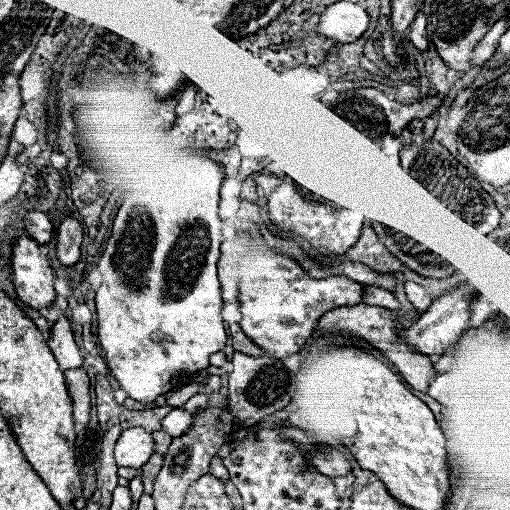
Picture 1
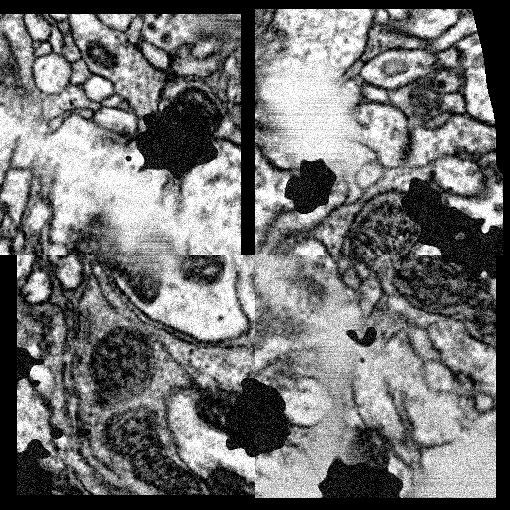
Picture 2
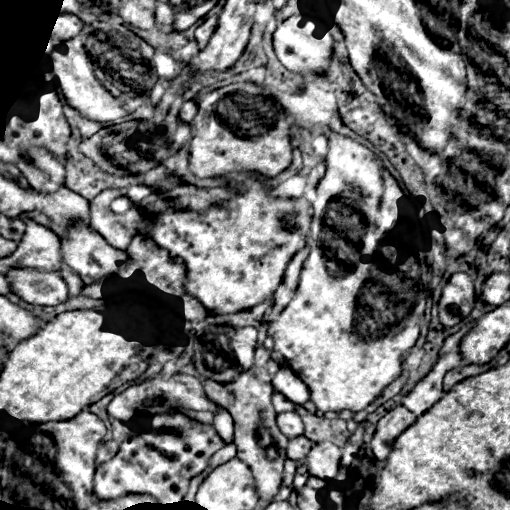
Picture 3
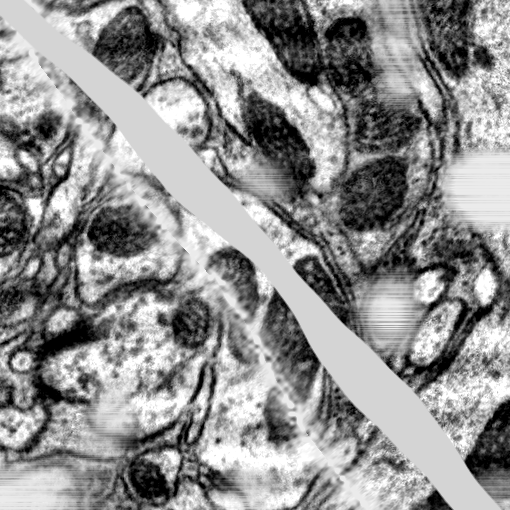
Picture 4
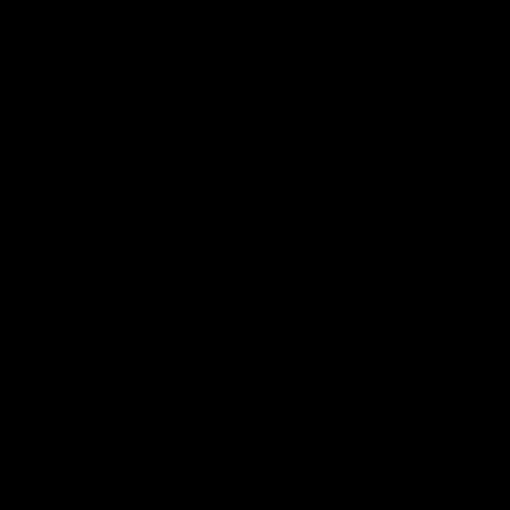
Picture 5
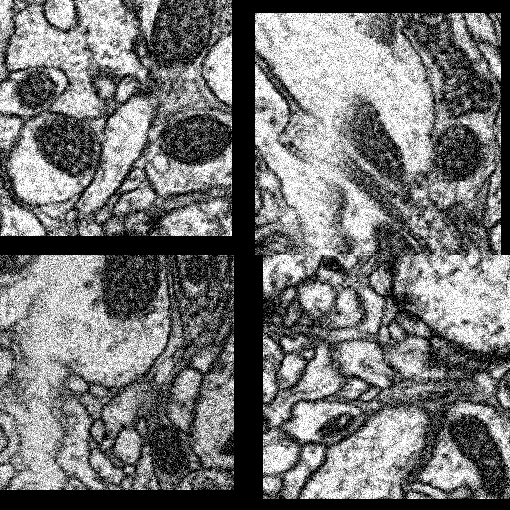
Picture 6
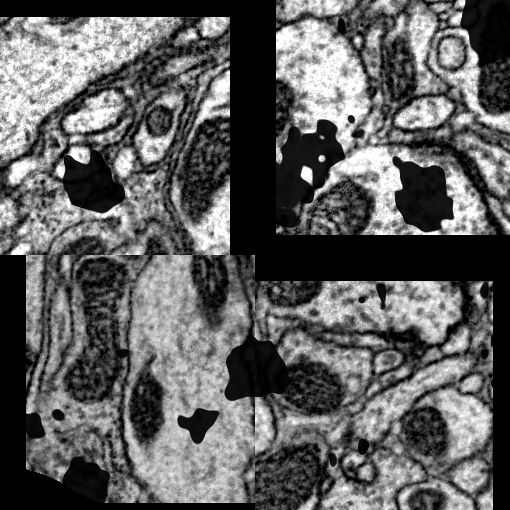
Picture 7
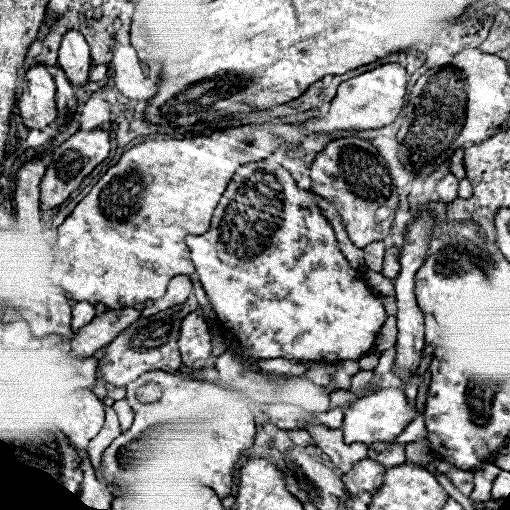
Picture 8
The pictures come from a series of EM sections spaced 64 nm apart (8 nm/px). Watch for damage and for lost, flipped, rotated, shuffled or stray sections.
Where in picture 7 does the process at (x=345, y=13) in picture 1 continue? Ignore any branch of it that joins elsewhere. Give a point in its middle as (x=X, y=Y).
(x=303, y=90)

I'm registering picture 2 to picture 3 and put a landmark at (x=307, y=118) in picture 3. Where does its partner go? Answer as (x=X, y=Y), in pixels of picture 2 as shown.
(x=255, y=340)

